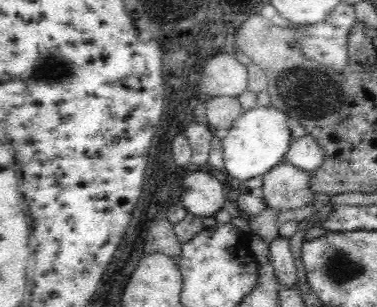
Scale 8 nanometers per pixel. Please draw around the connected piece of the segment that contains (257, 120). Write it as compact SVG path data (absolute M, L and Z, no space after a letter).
M256 106L241 114L233 122L231 129L221 133L224 173L245 182L258 175L265 175L280 163L292 141L287 117L283 111L272 106Z

